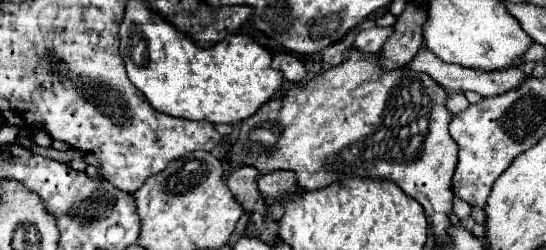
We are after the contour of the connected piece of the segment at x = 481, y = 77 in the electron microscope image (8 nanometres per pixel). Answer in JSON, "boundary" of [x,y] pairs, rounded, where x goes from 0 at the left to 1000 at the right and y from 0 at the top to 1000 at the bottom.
{"boundary":[[[780,188],[766,204],[766,220],[747,252],[747,268],[758,284],[784,292],[821,364],[872,364],[883,388],[919,380],[934,356],[945,356],[967,316],[967,300],[952,268],[938,268],[934,284],[861,284],[857,268],[810,252],[810,236],[802,236]]]}

